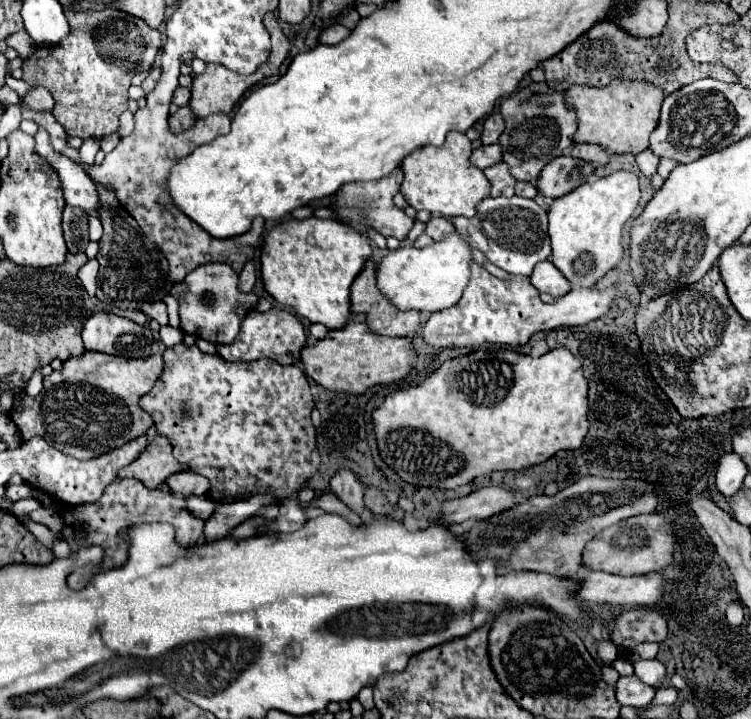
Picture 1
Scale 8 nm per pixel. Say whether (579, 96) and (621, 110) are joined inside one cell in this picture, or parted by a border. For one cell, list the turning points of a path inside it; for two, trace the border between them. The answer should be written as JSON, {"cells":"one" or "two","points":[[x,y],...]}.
{"cells":"one","points":[[600,95]]}

